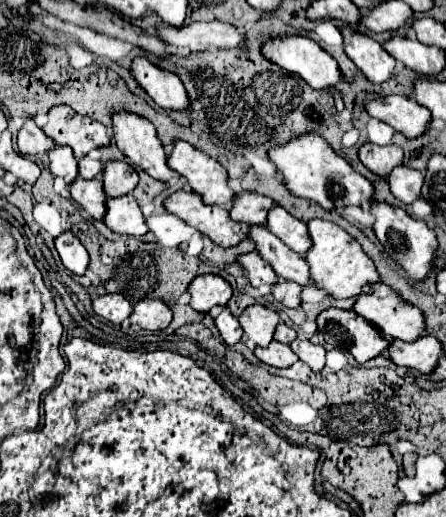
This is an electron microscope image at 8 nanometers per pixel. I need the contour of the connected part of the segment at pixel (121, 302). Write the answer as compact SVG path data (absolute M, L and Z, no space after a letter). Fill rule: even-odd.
M111 293L111 295L103 295L103 297L95 299L93 309L97 315L105 317L107 321L121 325L131 315L133 305L121 293Z

